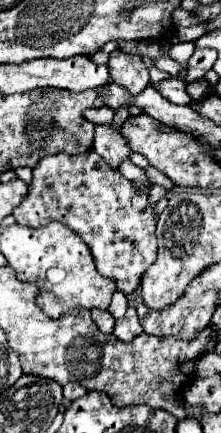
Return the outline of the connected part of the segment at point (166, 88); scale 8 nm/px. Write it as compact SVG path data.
M178 77L164 79L164 81L156 83L154 87L158 89L158 93L160 93L162 97L166 97L168 101L174 101L174 103L178 103L178 105L186 105L186 103L192 101L192 97L190 97L188 91L186 91L186 83L184 83L182 79L178 79Z

